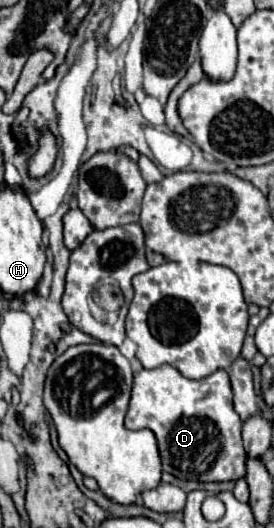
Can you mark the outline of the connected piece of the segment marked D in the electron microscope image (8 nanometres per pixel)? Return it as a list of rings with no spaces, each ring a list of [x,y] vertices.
[[[172,365],[142,369],[134,375],[132,399],[124,419],[132,431],[150,429],[156,435],[162,469],[190,481],[238,481],[246,477],[246,451],[242,447],[242,421],[232,407],[232,385],[224,369],[192,381]]]

